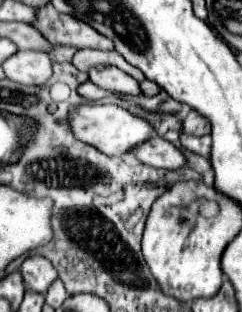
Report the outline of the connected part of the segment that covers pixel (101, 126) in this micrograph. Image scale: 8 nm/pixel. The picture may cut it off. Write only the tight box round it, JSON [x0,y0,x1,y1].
[68,105,152,157]

